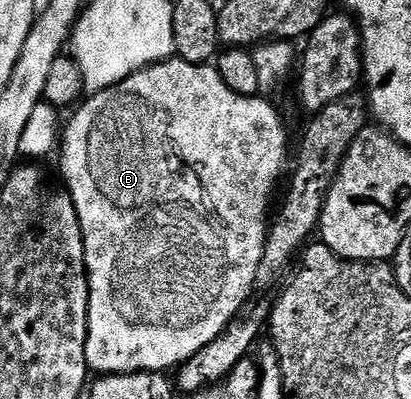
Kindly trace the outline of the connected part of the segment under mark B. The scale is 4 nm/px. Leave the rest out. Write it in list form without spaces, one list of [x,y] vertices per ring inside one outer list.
[[[175,56],[167,58],[165,62],[158,62],[155,66],[146,66],[120,84],[101,90],[99,94],[90,94],[74,110],[79,109],[75,112],[74,119],[67,126],[65,123],[60,134],[62,178],[66,181],[65,193],[70,195],[76,208],[84,240],[86,276],[90,279],[86,364],[95,375],[173,371],[196,352],[212,344],[212,340],[219,338],[226,327],[243,313],[242,305],[249,300],[250,293],[256,290],[268,219],[272,214],[270,201],[274,198],[278,177],[287,173],[286,126],[282,123],[281,116],[265,101],[268,102],[262,96],[246,97],[232,91],[213,65],[188,64],[183,58]]]

